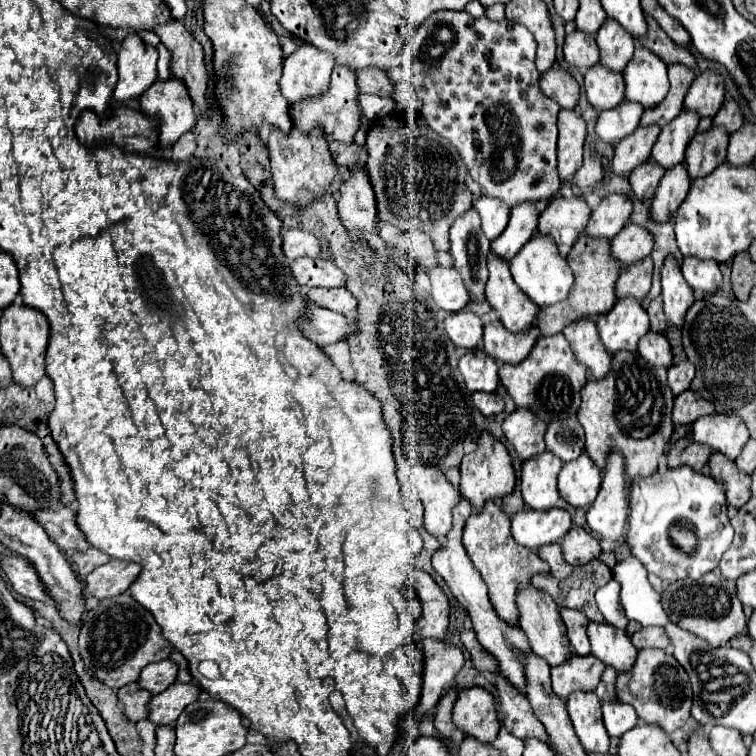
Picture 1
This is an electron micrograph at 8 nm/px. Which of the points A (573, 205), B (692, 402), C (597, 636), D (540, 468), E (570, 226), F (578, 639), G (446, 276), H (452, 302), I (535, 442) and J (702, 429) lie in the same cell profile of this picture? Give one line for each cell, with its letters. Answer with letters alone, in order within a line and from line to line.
A E
B
C
D
F
G H
I
J

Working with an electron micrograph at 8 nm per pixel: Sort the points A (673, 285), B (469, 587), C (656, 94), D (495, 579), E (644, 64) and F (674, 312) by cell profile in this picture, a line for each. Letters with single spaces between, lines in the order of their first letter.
A F
B
C E
D

